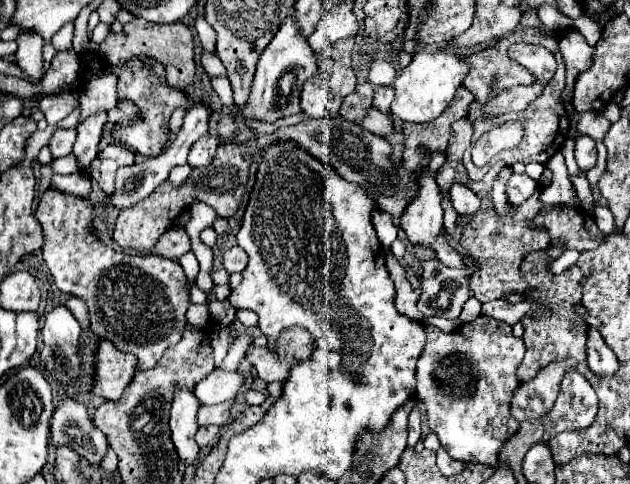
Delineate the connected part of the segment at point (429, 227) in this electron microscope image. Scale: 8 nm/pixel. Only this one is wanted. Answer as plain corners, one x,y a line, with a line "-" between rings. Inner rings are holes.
445,151
434,153
433,158
428,165
428,171
422,173
422,177
418,179
418,191
416,191
416,197
410,201
410,205
406,207
406,211
404,211
402,217
400,217
400,227
406,231
410,243
434,247
442,265
466,269
464,255
460,255
456,249
452,249
452,247
444,241
444,227
442,227
442,215
444,215
444,209
442,209
442,193
440,193
440,187
438,187
438,183
436,183
435,173
443,165
445,160

